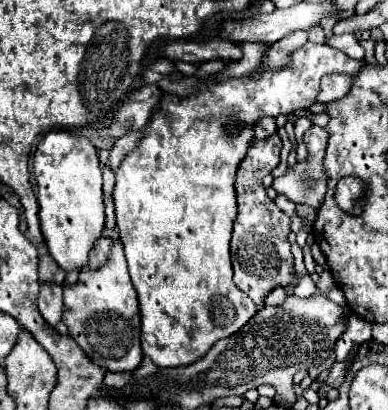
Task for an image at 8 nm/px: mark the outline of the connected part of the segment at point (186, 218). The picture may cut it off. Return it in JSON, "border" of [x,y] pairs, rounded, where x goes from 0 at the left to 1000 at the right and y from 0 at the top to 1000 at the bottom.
{"border":[[[789,105],[768,129],[758,129],[753,154],[742,163],[732,163],[727,173],[686,173],[675,178],[675,188],[655,193],[655,188],[619,188],[619,193],[588,193],[557,207],[541,207],[531,217],[515,217],[510,227],[500,227],[500,237],[469,241],[459,246],[454,237],[438,237],[433,227],[418,241],[418,261],[397,276],[387,305],[376,310],[376,334],[361,344],[356,363],[345,373],[330,373],[314,393],[314,402],[299,417],[299,451],[294,451],[294,505],[299,505],[299,563],[304,578],[320,598],[320,622],[330,637],[330,656],[335,656],[335,676],[340,676],[340,695],[356,715],[356,739],[361,739],[361,773],[366,773],[366,856],[371,866],[381,866],[407,895],[464,895],[464,890],[495,890],[500,880],[510,880],[515,871],[526,871],[536,861],[536,851],[577,827],[603,817],[624,793],[634,793],[644,783],[644,773],[660,763],[660,744],[655,734],[644,734],[644,724],[634,715],[624,715],[603,685],[598,685],[598,637],[593,637],[593,573],[598,573],[598,539],[608,529],[608,480],[603,480],[603,422],[613,407],[613,393],[624,393],[624,383],[634,378],[634,354],[644,354],[655,320],[649,305],[665,285],[675,280],[701,280],[716,285],[722,276],[742,280],[758,276],[768,266],[794,266],[799,256],[814,251],[814,237],[825,227],[825,188],[840,178],[887,178],[897,188],[918,188],[923,173],[933,168],[933,149],[912,149],[897,134],[887,134],[871,120],[856,120],[845,110],[809,110],[809,105]]]}

